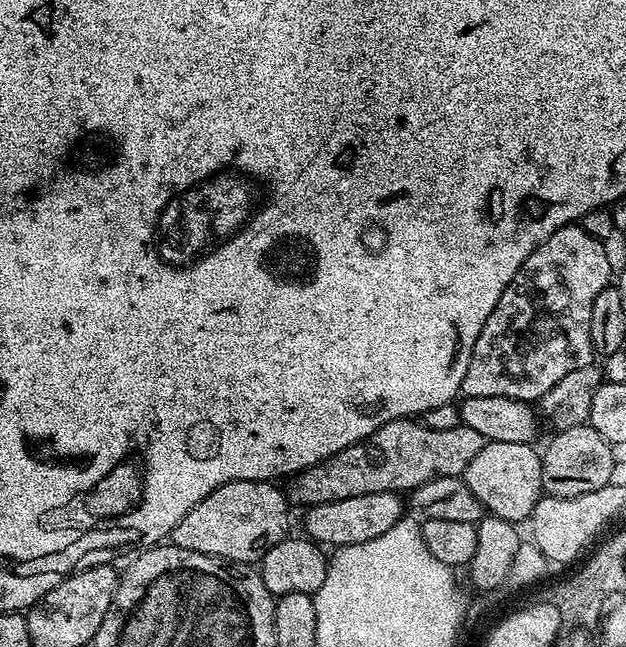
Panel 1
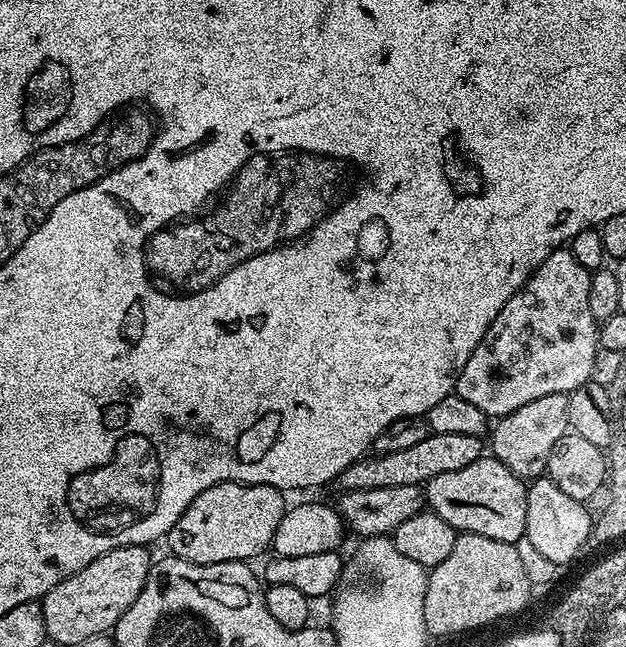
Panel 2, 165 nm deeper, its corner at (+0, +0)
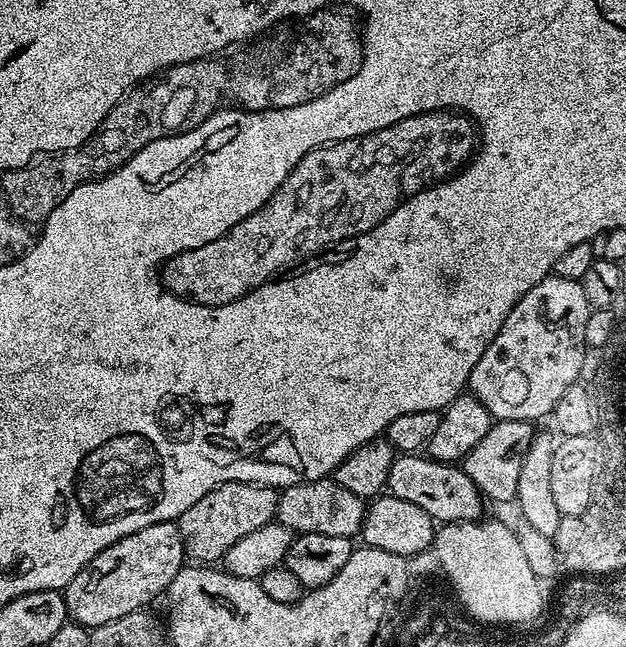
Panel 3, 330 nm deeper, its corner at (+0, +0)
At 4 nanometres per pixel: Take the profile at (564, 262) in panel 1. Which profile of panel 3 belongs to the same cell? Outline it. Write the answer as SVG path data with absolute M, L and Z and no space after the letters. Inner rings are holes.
M550 274L538 282L538 286L534 286L513 306L498 334L486 346L482 358L478 358L478 366L474 366L468 379L471 395L476 396L496 420L537 422L543 416L551 417L558 398L562 398L562 394L566 394L566 390L581 379L589 311L586 290L581 281Z

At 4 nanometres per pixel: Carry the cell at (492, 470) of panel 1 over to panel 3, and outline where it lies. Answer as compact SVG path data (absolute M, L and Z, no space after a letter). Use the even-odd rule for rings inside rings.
M424 454L397 455L394 466L390 466L387 491L402 498L402 502L411 502L426 510L426 514L430 514L433 520L445 525L476 522L485 515L485 497L481 496L478 486L474 486L463 467L444 464L441 460L433 460Z

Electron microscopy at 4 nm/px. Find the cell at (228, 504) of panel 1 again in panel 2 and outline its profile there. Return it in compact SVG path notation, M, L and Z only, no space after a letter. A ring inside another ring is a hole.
M231 480L210 486L210 490L202 490L202 494L186 506L182 518L168 531L167 551L195 564L251 561L251 556L271 549L274 530L278 530L278 522L282 522L286 511L284 496L281 489L269 484L235 484Z

